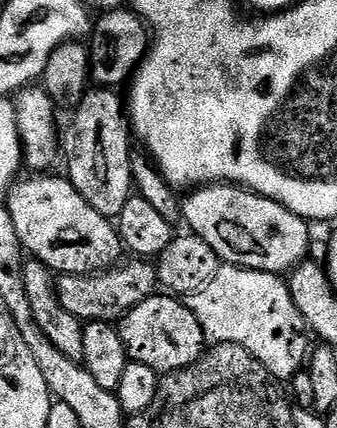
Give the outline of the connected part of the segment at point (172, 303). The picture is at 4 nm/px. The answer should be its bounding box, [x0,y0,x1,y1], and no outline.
[117,292,205,375]

